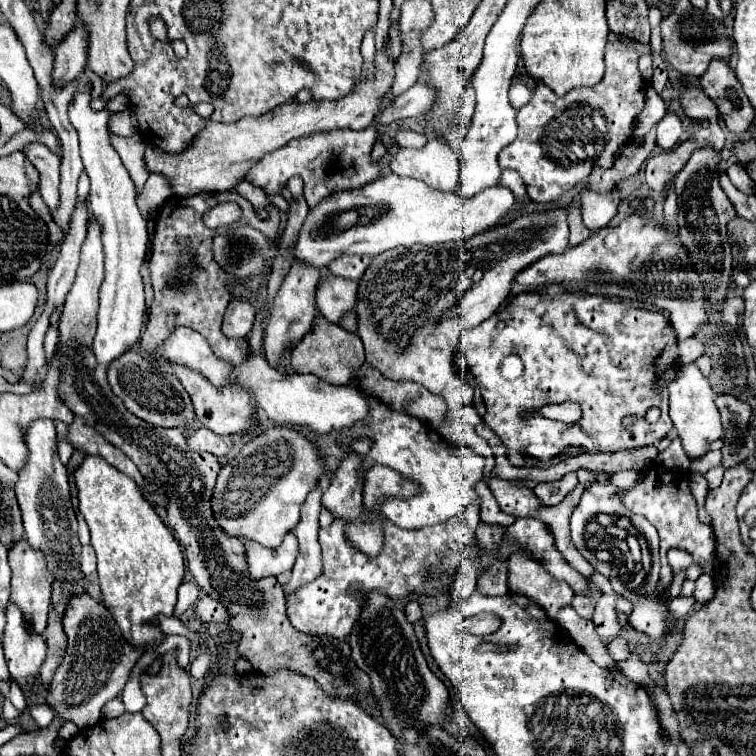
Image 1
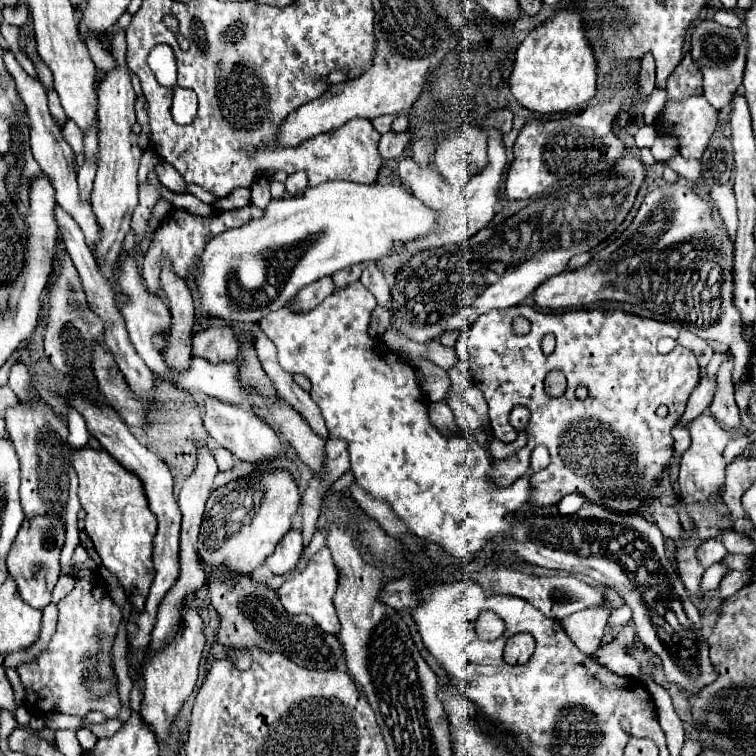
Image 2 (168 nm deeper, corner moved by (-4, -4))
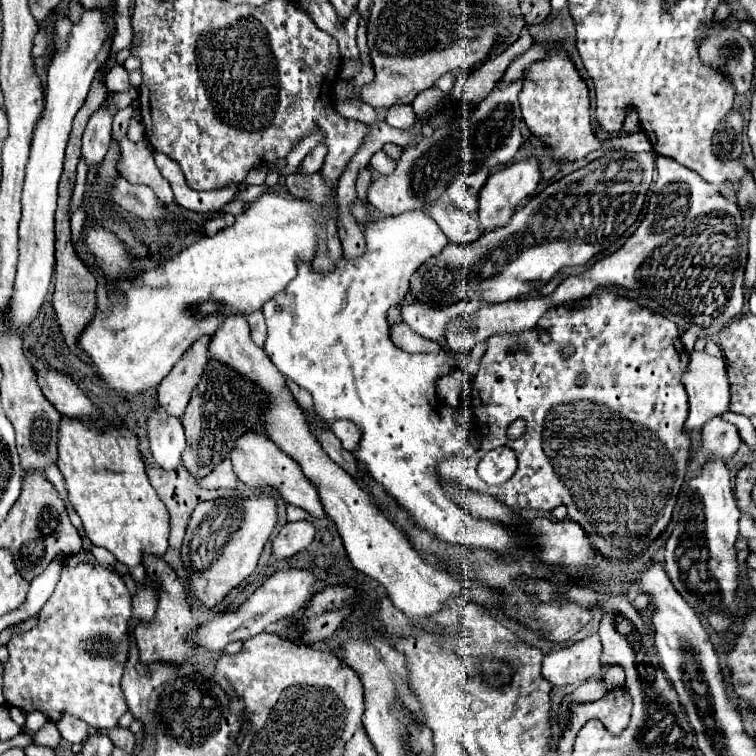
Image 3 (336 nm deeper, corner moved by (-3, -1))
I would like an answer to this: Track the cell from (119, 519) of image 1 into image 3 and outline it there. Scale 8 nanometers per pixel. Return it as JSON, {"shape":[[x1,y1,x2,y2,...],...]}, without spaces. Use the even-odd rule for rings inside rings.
{"shape":[[62,418,58,468,64,474,70,502,82,518,86,536,94,546,110,550,120,564,126,564,130,576,138,584,144,584,144,556,164,556,170,522,166,506,148,482,134,432,128,428,102,432,94,424]]}

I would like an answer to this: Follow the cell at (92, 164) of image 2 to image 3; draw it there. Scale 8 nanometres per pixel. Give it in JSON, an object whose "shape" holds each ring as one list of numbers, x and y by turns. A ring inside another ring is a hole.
{"shape":[[108,102,90,116,82,136,82,158,86,166,94,166,104,158,108,138,112,138,112,116,114,110,108,110]]}

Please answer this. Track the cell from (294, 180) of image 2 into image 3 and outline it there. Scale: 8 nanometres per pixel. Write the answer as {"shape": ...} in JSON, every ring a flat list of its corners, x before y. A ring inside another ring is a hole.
{"shape":[[316,146,304,160,302,164,298,166,298,174,314,174,320,170,320,164,324,162,324,156,326,156,326,150]]}

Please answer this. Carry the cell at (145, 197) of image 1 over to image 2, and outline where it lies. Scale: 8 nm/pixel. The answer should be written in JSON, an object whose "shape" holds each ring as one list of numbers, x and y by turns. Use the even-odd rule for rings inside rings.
{"shape":[[159,161,155,165,155,173,157,173,157,177,159,177,159,181,163,185,178,185,178,193,185,193,187,183,185,183,185,179,181,177,181,173,173,165,169,165,165,161]]}

